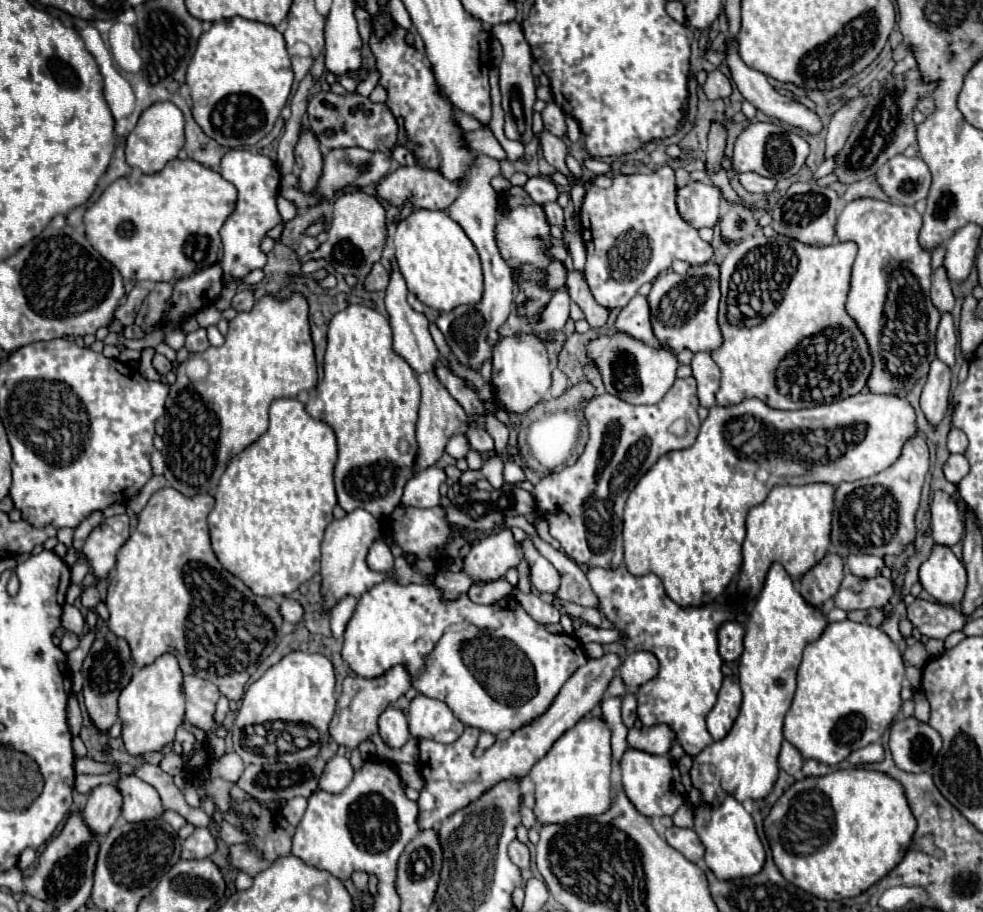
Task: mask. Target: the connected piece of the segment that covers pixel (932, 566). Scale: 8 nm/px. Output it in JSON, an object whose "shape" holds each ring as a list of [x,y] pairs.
{"shape":[[[935,544],[931,556],[919,568],[919,582],[937,602],[955,606],[963,600],[967,574],[961,560],[947,546]]]}

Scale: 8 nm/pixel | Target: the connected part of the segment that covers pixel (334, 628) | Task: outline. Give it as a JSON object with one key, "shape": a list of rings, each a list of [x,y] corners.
{"shape":[[[346,596],[330,611],[330,628],[335,638],[343,638],[345,626],[353,616],[355,604],[357,604],[357,598]]]}

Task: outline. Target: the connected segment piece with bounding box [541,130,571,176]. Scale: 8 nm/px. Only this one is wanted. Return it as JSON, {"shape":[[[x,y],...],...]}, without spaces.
{"shape":[[[547,130],[541,134],[541,150],[545,160],[559,172],[563,172],[565,176],[571,176],[571,172],[565,166],[565,156],[567,156],[567,146],[563,144],[561,138],[549,134]]]}

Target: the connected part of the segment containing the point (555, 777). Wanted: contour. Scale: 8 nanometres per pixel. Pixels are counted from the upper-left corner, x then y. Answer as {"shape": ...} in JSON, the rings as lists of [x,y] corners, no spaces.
{"shape":[[[581,718],[531,768],[529,778],[535,784],[535,816],[539,824],[603,814],[611,804],[611,730],[605,718]]]}

